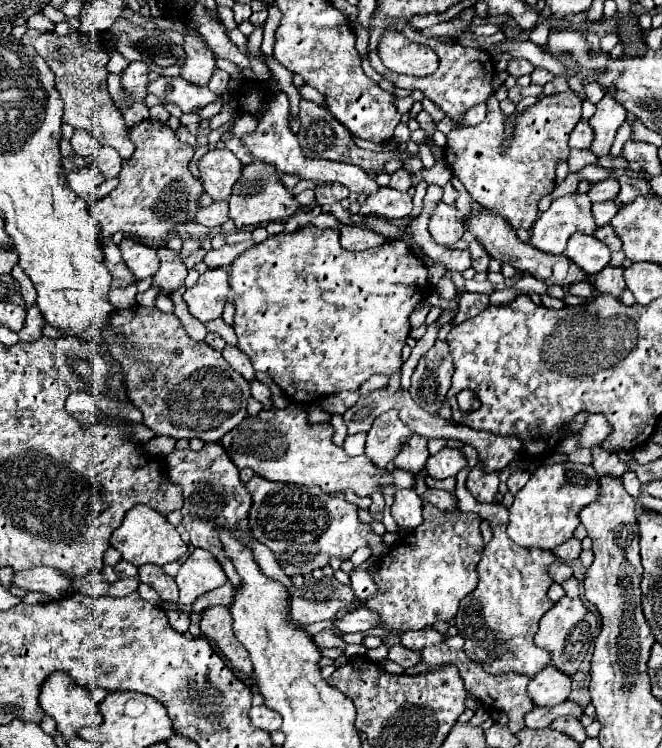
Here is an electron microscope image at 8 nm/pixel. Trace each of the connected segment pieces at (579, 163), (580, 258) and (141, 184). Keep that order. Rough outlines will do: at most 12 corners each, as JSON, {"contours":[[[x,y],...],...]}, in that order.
{"contours":[[[570,150],[570,174],[588,164],[598,156],[590,150]],[[582,232],[568,240],[564,256],[586,274],[598,274],[612,252]],[[152,118],[120,184],[94,202],[102,238],[166,240],[196,220],[194,148]]]}

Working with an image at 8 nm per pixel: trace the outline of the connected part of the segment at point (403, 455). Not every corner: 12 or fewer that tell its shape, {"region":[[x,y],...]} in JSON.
{"region":[[412,434],[394,458],[396,468],[418,474],[428,460],[428,440]]}

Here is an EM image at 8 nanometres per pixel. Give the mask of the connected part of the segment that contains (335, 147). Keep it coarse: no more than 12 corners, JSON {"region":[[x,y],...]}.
{"region":[[300,102],[298,140],[308,156],[382,172],[399,150],[370,152],[324,104]]}

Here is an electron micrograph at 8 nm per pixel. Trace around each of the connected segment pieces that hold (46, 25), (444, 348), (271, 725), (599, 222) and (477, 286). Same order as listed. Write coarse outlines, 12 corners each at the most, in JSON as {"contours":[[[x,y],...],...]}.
{"contours":[[[34,14],[26,20],[28,28],[40,32],[54,30],[44,14]],[[436,340],[412,374],[410,396],[426,412],[442,408],[454,360]],[[254,706],[250,720],[256,728],[280,730],[280,714],[268,706]],[[612,200],[593,203],[597,227],[609,224],[618,212]],[[465,280],[466,292],[492,294],[492,282]]]}

